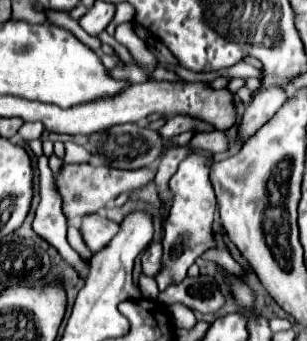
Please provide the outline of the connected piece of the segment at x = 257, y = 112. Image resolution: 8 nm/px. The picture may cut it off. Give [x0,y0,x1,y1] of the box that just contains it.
[237,89,287,143]

